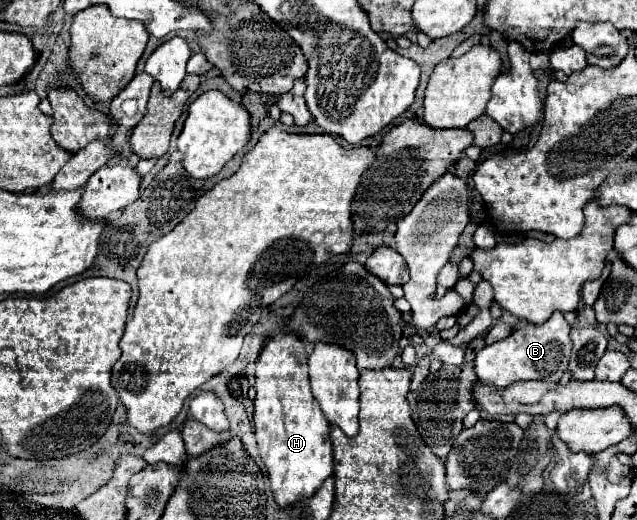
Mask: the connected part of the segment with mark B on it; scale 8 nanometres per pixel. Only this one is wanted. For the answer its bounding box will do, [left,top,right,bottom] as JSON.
[475,311,571,387]

